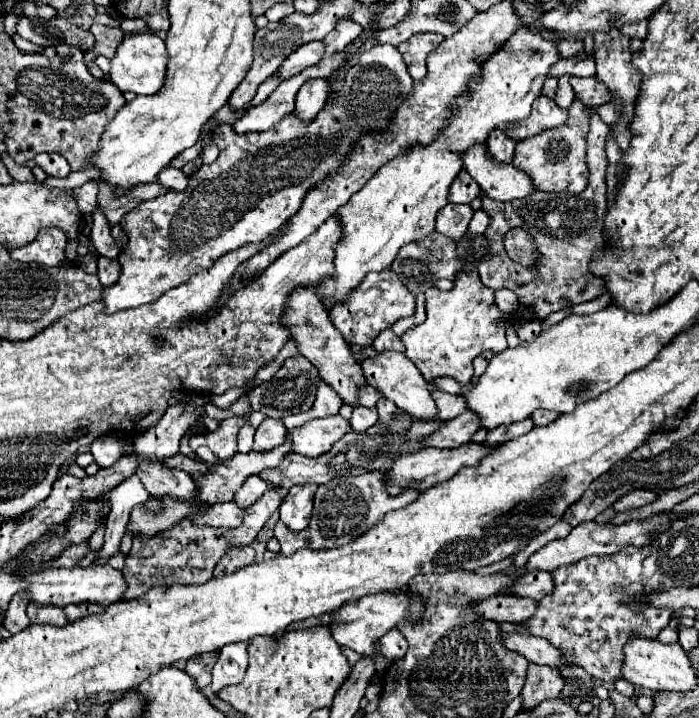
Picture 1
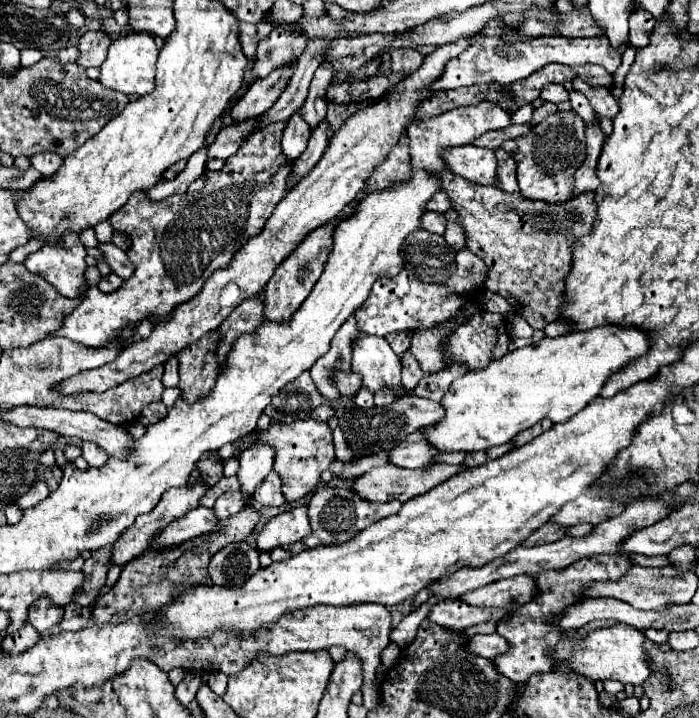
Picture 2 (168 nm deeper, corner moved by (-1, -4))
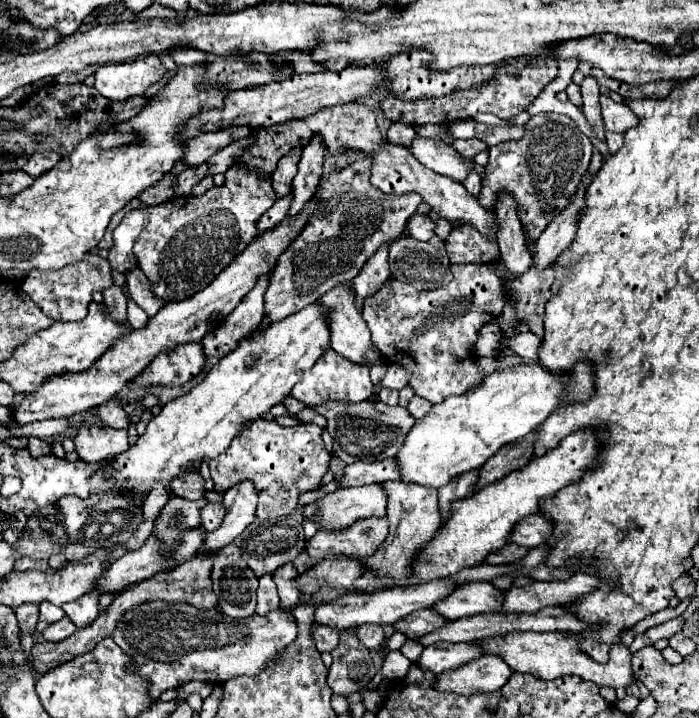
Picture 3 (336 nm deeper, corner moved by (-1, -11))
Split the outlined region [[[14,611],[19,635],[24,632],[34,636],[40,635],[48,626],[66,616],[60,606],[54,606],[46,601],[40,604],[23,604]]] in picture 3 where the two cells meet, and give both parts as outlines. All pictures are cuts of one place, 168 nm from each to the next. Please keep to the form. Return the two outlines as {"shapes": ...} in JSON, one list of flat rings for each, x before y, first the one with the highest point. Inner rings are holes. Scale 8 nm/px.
{"shapes":[[[46,601,38,604,38,607,39,617,36,624,37,635,42,634,48,626,55,624,55,622,66,616,65,612,60,606,54,606,54,604,48,603]],[[23,604,14,609,18,623,19,635,24,632,37,636,36,624,39,617,38,604]]]}

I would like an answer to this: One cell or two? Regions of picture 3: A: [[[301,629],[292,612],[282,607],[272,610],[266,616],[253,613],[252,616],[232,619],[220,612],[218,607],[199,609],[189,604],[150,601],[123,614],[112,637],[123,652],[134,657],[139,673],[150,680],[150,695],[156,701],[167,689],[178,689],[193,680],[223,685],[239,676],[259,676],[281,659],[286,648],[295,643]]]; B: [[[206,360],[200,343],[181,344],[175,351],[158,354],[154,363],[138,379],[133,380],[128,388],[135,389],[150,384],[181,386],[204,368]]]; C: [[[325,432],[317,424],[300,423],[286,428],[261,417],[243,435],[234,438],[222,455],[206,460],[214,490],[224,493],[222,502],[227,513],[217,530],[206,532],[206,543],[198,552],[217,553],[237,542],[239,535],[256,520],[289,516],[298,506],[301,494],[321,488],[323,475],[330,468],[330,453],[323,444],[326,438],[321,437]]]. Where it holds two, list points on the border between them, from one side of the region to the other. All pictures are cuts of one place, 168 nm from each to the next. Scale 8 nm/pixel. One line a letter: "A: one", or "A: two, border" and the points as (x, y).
A: one
B: one
C: two, border (224, 493), (240, 480), (250, 479), (258, 495), (255, 510), (257, 519)

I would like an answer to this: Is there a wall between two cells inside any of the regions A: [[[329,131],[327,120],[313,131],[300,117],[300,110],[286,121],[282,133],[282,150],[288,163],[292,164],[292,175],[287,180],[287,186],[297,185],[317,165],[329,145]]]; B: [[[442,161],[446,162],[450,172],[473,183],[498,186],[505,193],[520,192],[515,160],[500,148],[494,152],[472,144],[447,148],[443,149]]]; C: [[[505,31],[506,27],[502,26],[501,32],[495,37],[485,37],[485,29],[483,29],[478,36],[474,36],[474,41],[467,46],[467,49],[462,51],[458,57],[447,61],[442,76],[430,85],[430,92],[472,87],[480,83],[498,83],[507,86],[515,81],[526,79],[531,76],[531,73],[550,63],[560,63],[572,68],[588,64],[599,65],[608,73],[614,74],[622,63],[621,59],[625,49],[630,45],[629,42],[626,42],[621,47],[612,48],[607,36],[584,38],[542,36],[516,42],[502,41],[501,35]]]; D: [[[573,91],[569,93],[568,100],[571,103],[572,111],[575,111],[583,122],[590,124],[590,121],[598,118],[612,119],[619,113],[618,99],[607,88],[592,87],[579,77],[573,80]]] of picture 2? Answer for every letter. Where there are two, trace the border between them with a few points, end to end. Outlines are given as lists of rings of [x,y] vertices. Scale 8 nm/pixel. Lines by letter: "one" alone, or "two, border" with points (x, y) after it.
A: two, border (313, 131), (305, 148), (293, 161), (293, 164)
B: two, border (494, 152), (496, 161), (495, 173), (498, 185)
C: one
D: two, border (573, 90), (578, 90), (587, 99), (598, 117)

